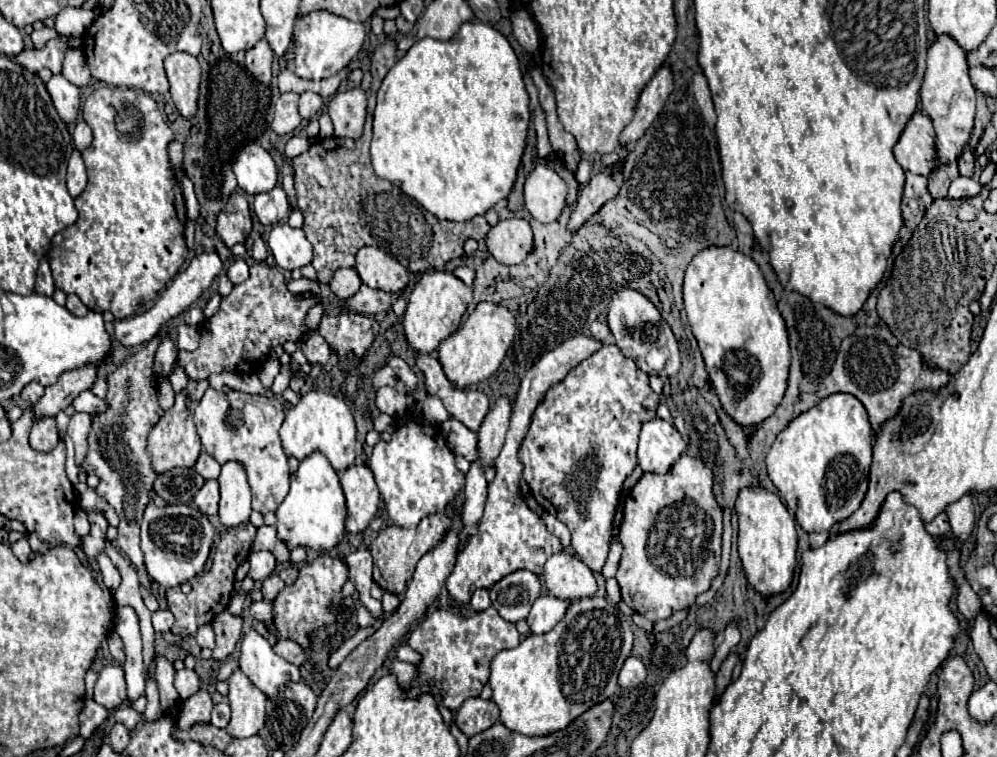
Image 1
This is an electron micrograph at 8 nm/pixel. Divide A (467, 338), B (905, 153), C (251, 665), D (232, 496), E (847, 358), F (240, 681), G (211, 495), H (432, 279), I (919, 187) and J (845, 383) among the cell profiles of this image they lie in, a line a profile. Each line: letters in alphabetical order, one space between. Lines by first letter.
A
B
C
D
E J
F
G
H
I

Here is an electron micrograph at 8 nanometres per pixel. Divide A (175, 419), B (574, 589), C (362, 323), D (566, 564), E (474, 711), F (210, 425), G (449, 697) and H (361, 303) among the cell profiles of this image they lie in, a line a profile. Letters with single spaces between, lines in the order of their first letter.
A
B D
C
E
F
G
H

